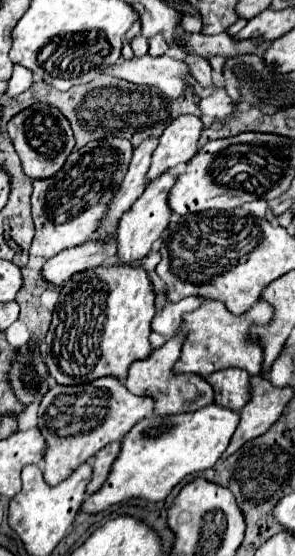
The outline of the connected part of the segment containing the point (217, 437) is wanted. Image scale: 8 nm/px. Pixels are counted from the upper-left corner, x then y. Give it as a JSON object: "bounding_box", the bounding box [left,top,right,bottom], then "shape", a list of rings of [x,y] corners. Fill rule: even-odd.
{"bounding_box":[81,404,239,514],"shape":[[[215,404],[189,414],[141,420],[123,438],[121,452],[113,462],[111,474],[99,492],[85,498],[81,512],[99,514],[109,506],[129,498],[143,498],[147,502],[165,500],[183,478],[211,468],[221,458],[237,424],[239,412]]]}

